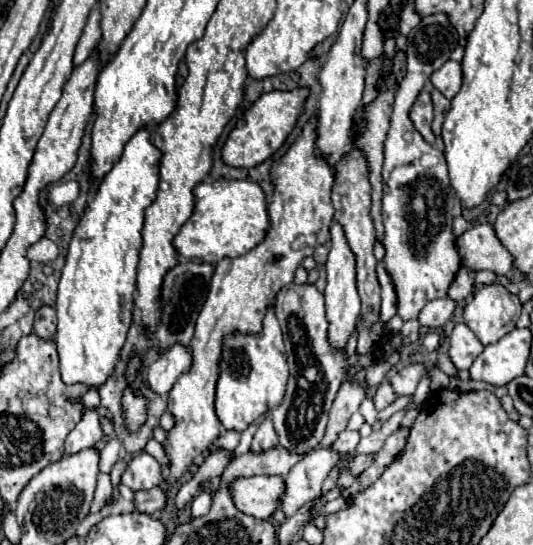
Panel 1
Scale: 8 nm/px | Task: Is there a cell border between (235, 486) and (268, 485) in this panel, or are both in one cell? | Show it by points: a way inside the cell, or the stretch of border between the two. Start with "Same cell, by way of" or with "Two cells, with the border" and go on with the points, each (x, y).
Same cell, by way of (259, 495)

